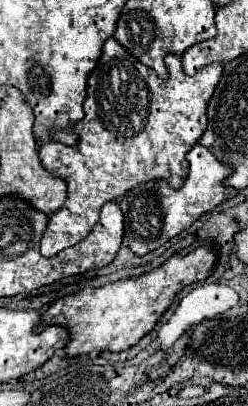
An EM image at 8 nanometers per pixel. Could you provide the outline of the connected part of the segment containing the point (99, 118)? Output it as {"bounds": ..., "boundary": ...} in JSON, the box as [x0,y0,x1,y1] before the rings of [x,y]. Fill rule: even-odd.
{"bounds":[39,37,223,257],"boundary":[[[113,37],[107,39],[103,55],[99,59],[99,67],[91,73],[87,83],[85,119],[75,125],[79,143],[75,147],[67,147],[61,143],[45,143],[39,149],[39,159],[43,167],[51,175],[61,177],[67,183],[65,207],[49,217],[49,225],[41,239],[43,257],[55,257],[63,249],[83,241],[89,235],[91,227],[99,221],[99,211],[105,201],[119,201],[127,191],[147,181],[167,181],[173,189],[179,189],[185,183],[189,169],[185,155],[207,129],[205,109],[215,91],[217,81],[221,79],[223,67],[221,63],[211,63],[197,71],[197,75],[189,77],[181,69],[181,57],[169,55],[167,69],[171,77],[167,81],[159,79],[153,69],[137,63],[135,57],[129,57],[129,53],[125,53],[125,49],[121,49],[121,45],[117,45]]]}

